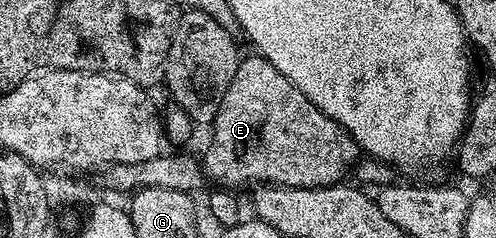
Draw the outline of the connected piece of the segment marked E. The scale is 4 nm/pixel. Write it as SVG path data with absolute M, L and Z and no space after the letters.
M250 53L238 62L235 77L231 77L231 85L227 85L227 93L223 93L223 105L219 105L211 130L213 144L203 155L205 173L212 182L214 179L215 184L229 189L238 189L244 183L299 189L336 187L361 153L358 144L338 122L311 105L311 101L307 101L307 97L303 97L303 93L299 93L299 89L295 89L295 85L271 65L271 61L256 53Z

